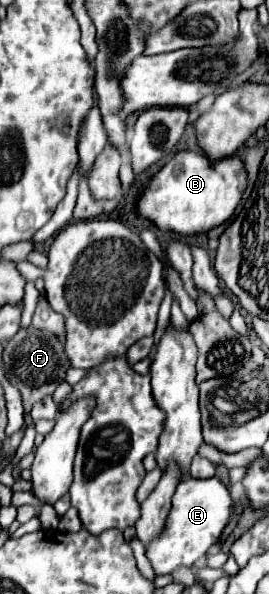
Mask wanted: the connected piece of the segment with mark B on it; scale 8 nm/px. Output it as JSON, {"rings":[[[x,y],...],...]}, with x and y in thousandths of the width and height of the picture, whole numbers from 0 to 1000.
{"rings":[[[673,254],[546,305],[539,322],[509,332],[502,359],[599,389],[665,396],[770,392],[874,359],[911,311],[918,291],[888,264],[836,264],[792,274],[755,258]]]}

